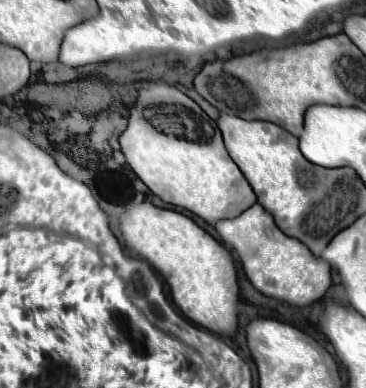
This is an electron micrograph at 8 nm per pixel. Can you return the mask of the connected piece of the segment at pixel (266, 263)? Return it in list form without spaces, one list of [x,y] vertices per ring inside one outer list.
[[[254,204],[238,218],[220,220],[216,226],[222,244],[226,248],[236,250],[248,280],[254,284],[256,290],[270,298],[284,300],[294,306],[308,306],[328,292],[332,286],[332,268],[326,260],[314,256],[308,246],[300,240],[286,236],[274,222],[272,214],[268,214],[260,204]]]

